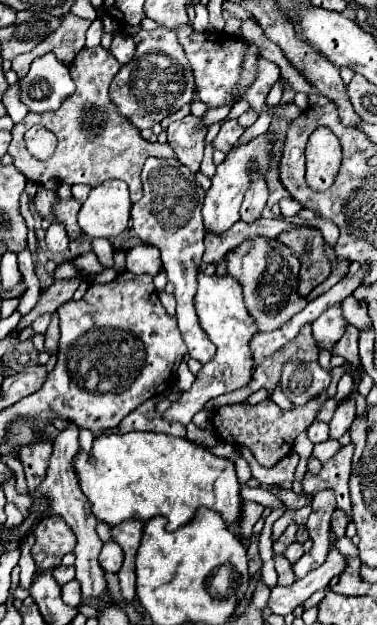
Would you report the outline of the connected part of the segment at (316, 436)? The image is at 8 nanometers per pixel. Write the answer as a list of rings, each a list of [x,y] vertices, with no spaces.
[[[314,420],[314,422],[308,426],[306,434],[308,434],[308,438],[310,438],[314,444],[324,442],[324,440],[328,440],[328,424],[322,422],[322,420]]]

